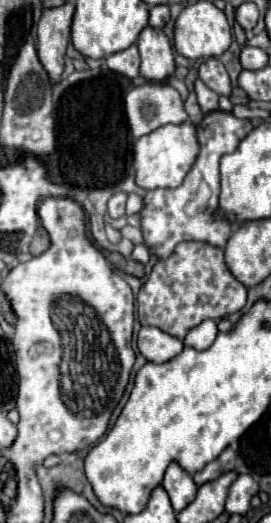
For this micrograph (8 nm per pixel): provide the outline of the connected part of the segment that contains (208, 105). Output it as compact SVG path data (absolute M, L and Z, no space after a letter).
M201 79L195 81L195 93L197 93L197 99L199 99L199 105L201 105L201 111L207 115L211 111L215 111L219 105L217 105L217 99L219 95L215 91L211 91Z

